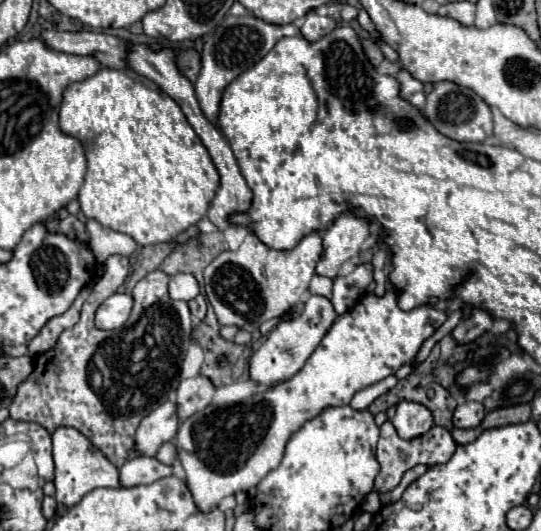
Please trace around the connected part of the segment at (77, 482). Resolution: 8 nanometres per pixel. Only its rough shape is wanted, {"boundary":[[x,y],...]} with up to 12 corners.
{"boundary":[[78,430],[52,434],[56,502],[120,488],[118,468]]}

